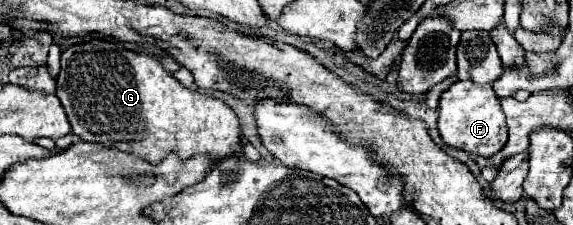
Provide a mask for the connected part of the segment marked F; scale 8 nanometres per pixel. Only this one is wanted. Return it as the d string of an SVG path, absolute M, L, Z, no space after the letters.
M459 80L451 84L439 98L437 128L439 128L439 136L447 146L485 158L497 154L507 142L507 126L501 110L501 100L489 84L481 86L467 80Z

